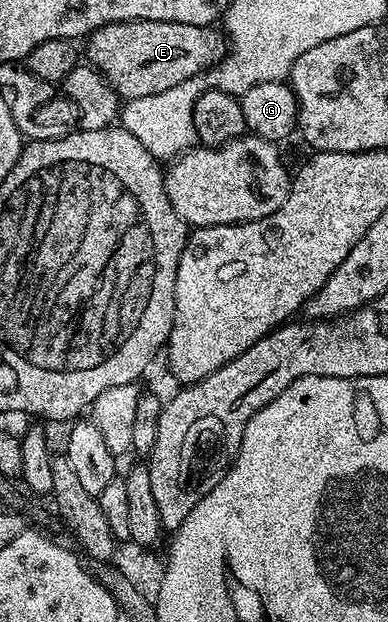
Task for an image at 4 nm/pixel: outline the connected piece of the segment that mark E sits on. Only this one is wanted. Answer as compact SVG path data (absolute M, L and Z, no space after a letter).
M117 21L105 25L89 34L84 45L84 57L107 83L113 87L119 98L131 101L144 99L144 95L160 95L168 87L176 87L188 79L205 74L218 64L227 52L228 45L221 32L209 25L189 25L188 23L168 23L167 21Z

